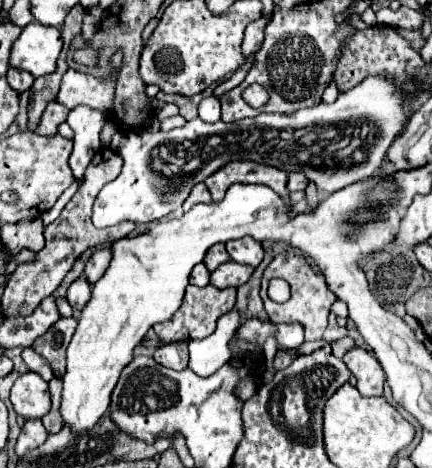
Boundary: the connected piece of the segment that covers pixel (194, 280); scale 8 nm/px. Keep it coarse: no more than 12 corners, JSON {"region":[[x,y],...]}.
{"region":[[204,262],[196,264],[190,274],[190,284],[206,286],[210,280]]}

